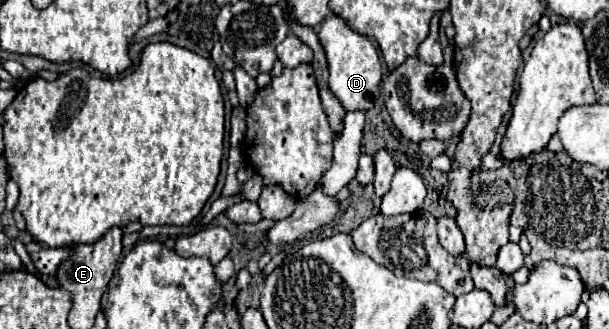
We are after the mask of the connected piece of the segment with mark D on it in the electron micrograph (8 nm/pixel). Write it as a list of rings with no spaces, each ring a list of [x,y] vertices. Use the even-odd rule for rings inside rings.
[[[328,16],[318,30],[318,38],[320,44],[326,52],[328,58],[328,70],[330,70],[330,80],[328,86],[332,90],[332,94],[340,100],[340,104],[348,110],[348,112],[368,112],[374,106],[374,100],[380,94],[380,58],[378,58],[378,50],[372,46],[372,42],[354,32],[346,20],[342,20],[340,16]]]

